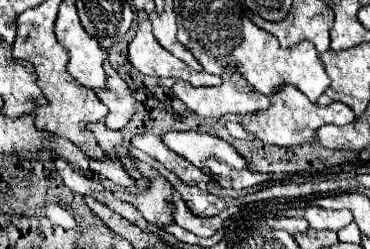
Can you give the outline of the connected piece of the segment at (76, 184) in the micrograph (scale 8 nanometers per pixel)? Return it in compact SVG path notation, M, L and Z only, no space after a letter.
M55 158L55 170L59 172L59 176L63 178L63 184L67 188L71 188L75 194L81 196L93 196L95 200L107 204L109 202L109 192L101 186L101 182L93 180L93 178L85 178L83 174L75 172L63 158Z

